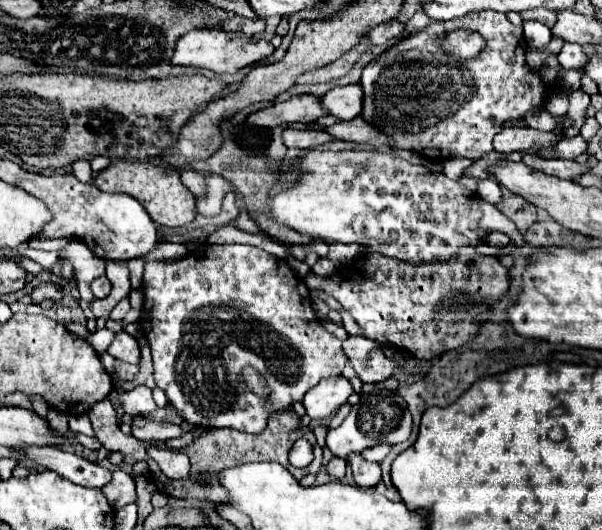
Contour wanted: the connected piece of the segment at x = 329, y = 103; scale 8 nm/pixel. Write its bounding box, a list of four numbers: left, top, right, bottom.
[320,84,362,120]

